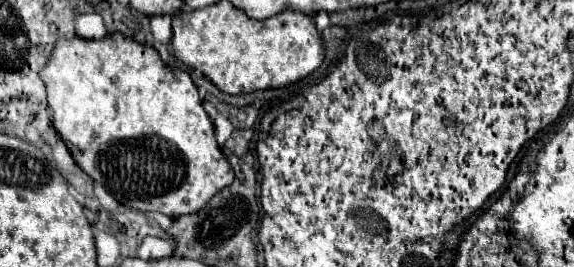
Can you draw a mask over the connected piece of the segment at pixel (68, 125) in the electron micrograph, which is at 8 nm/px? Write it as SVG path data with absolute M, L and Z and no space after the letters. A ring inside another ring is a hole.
M121 32L107 34L101 40L87 40L87 38L81 38L81 36L75 36L71 40L61 38L61 42L57 42L57 46L53 48L53 54L51 54L49 62L41 68L41 80L43 80L45 90L47 90L47 108L51 110L51 118L53 118L53 126L55 126L57 134L69 146L73 158L81 166L81 170L85 170L95 182L105 186L105 190L119 204L123 204L127 208L133 208L133 210L141 210L141 212L157 210L157 212L163 212L167 216L183 216L183 214L193 214L193 212L201 210L211 196L215 196L225 186L229 186L229 182L233 182L233 178L235 178L233 168L225 160L225 156L223 156L223 152L221 152L221 148L215 140L213 122L201 106L201 98L197 94L197 88L195 88L191 76L187 72L167 68L163 64L163 60L159 58L159 52L155 48L139 44L133 38L123 36Z

